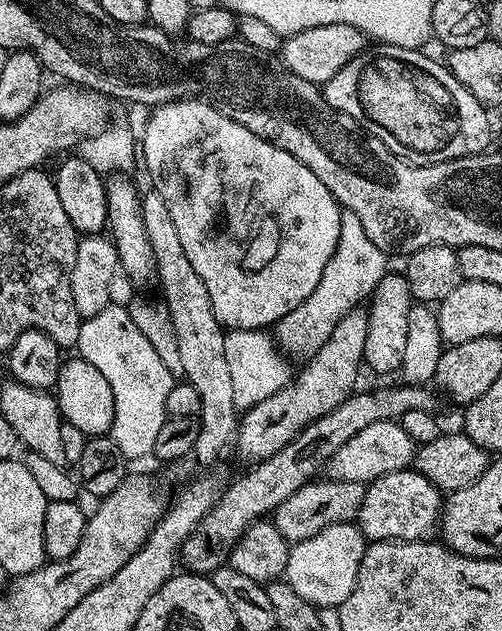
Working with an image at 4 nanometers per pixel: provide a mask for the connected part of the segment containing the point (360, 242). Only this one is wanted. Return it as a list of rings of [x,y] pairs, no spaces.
[[[341,212],[341,235],[337,239],[333,259],[329,259],[321,275],[321,283],[313,287],[313,295],[309,295],[301,307],[289,311],[289,315],[273,326],[273,336],[280,350],[291,359],[310,359],[318,349],[325,347],[329,335],[333,335],[333,327],[337,327],[349,311],[360,308],[370,298],[377,283],[389,271],[387,261],[388,254],[383,253],[381,247],[369,239],[369,235],[365,235],[361,219],[352,213]]]

